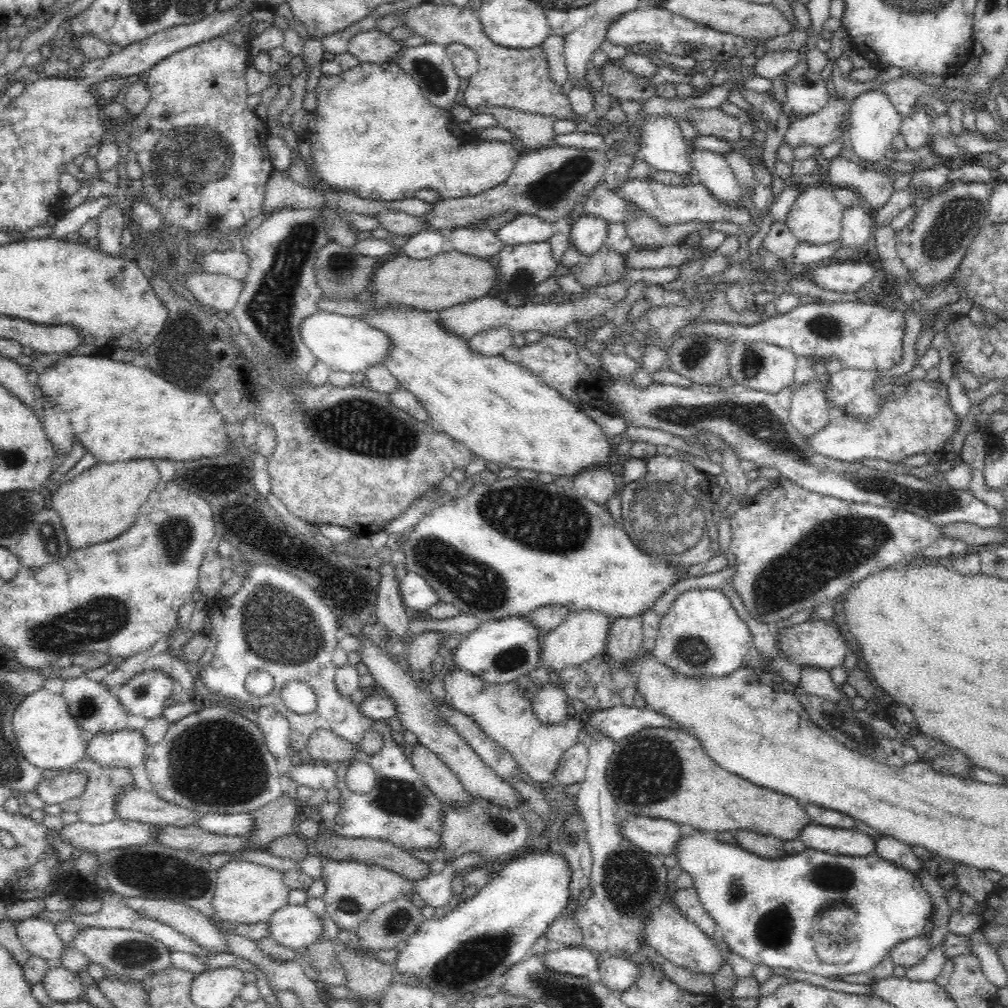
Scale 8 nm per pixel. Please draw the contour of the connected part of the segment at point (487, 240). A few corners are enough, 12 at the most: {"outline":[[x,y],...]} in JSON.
{"outline":[[455,227],[446,232],[454,248],[489,260],[505,244],[490,229]]}

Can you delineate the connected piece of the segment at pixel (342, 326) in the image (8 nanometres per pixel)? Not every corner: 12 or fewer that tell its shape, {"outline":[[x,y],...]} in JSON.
{"outline":[[316,311],[298,327],[331,370],[380,364],[390,337],[355,316]]}

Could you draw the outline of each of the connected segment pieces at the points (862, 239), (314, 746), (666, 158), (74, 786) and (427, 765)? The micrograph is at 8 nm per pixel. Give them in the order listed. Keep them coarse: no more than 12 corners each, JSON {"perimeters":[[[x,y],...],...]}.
{"perimeters":[[[856,205],[843,210],[842,248],[861,250],[872,236],[872,220]],[[326,729],[307,740],[308,760],[352,760],[358,747]],[[648,117],[634,155],[656,171],[694,177],[674,117]],[[84,773],[43,778],[32,792],[44,804],[60,804],[84,792]],[[416,742],[409,761],[441,803],[472,800],[458,777]]]}

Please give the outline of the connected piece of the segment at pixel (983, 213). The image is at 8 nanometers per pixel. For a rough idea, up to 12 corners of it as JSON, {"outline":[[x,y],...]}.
{"outline":[[946,182],[895,232],[930,294],[987,223],[991,183]]}

